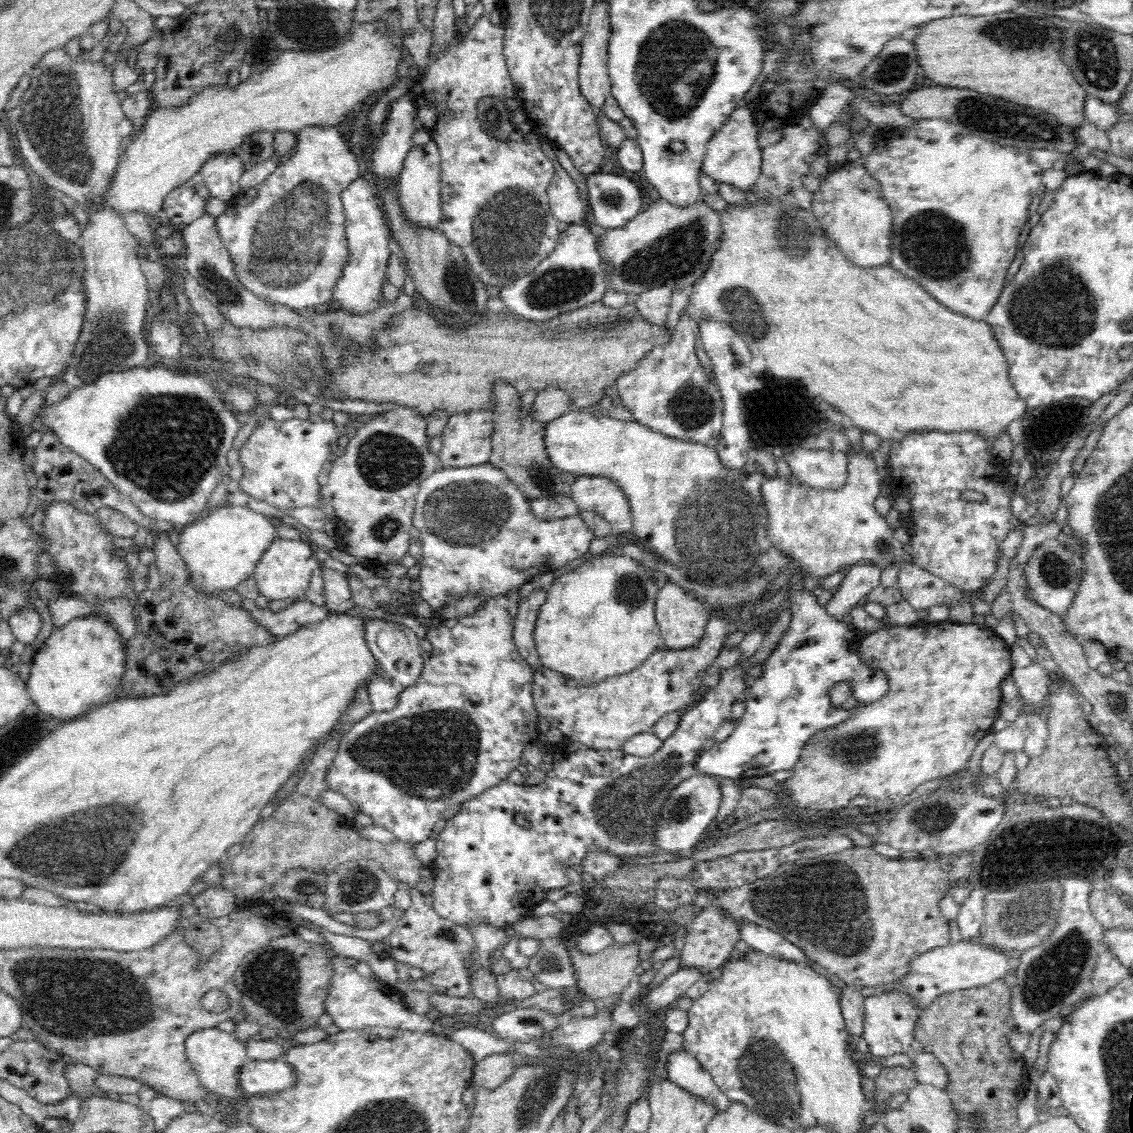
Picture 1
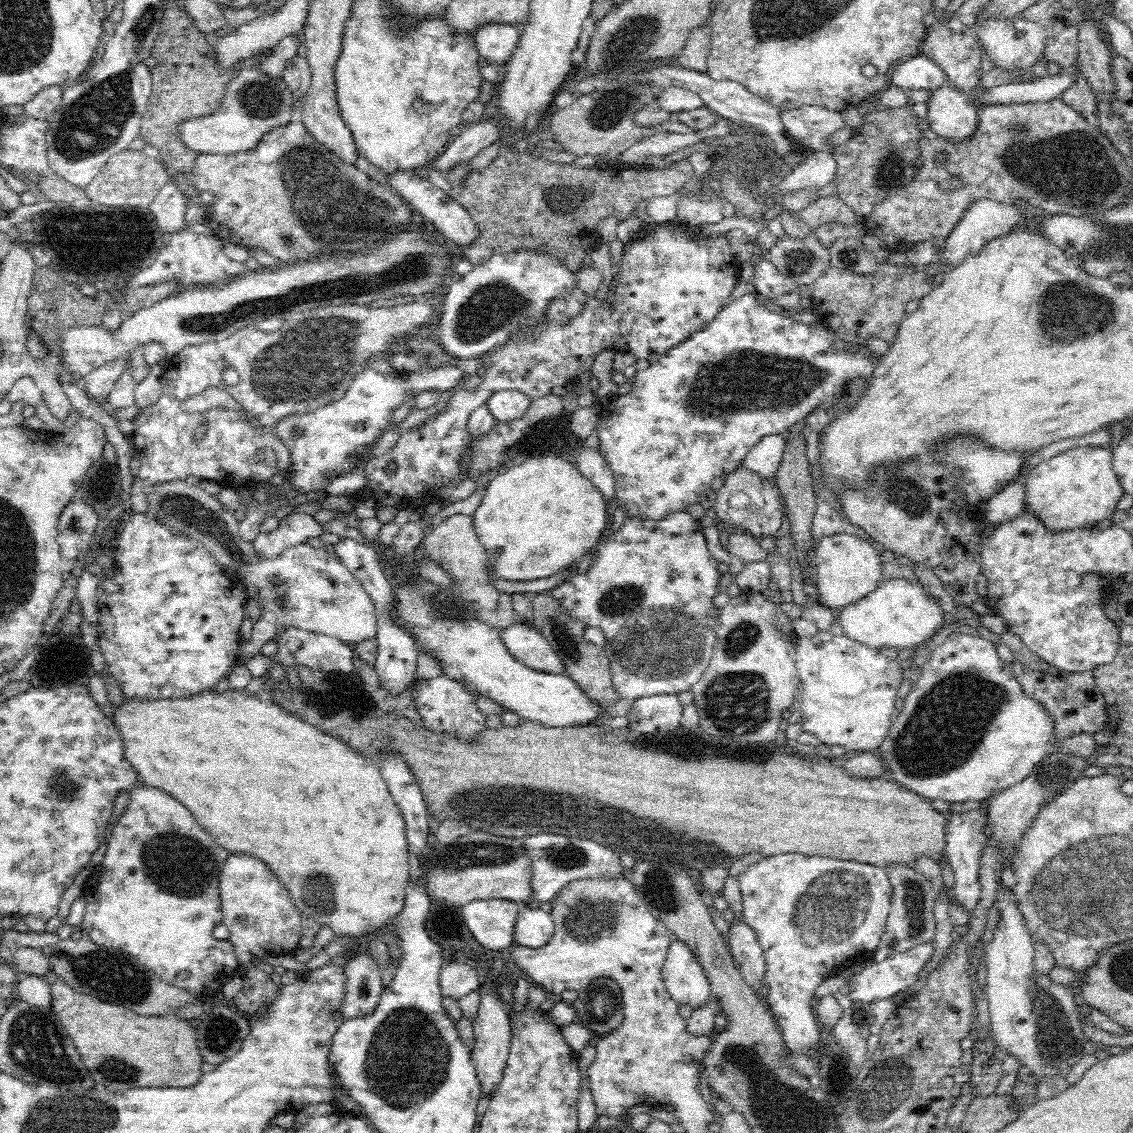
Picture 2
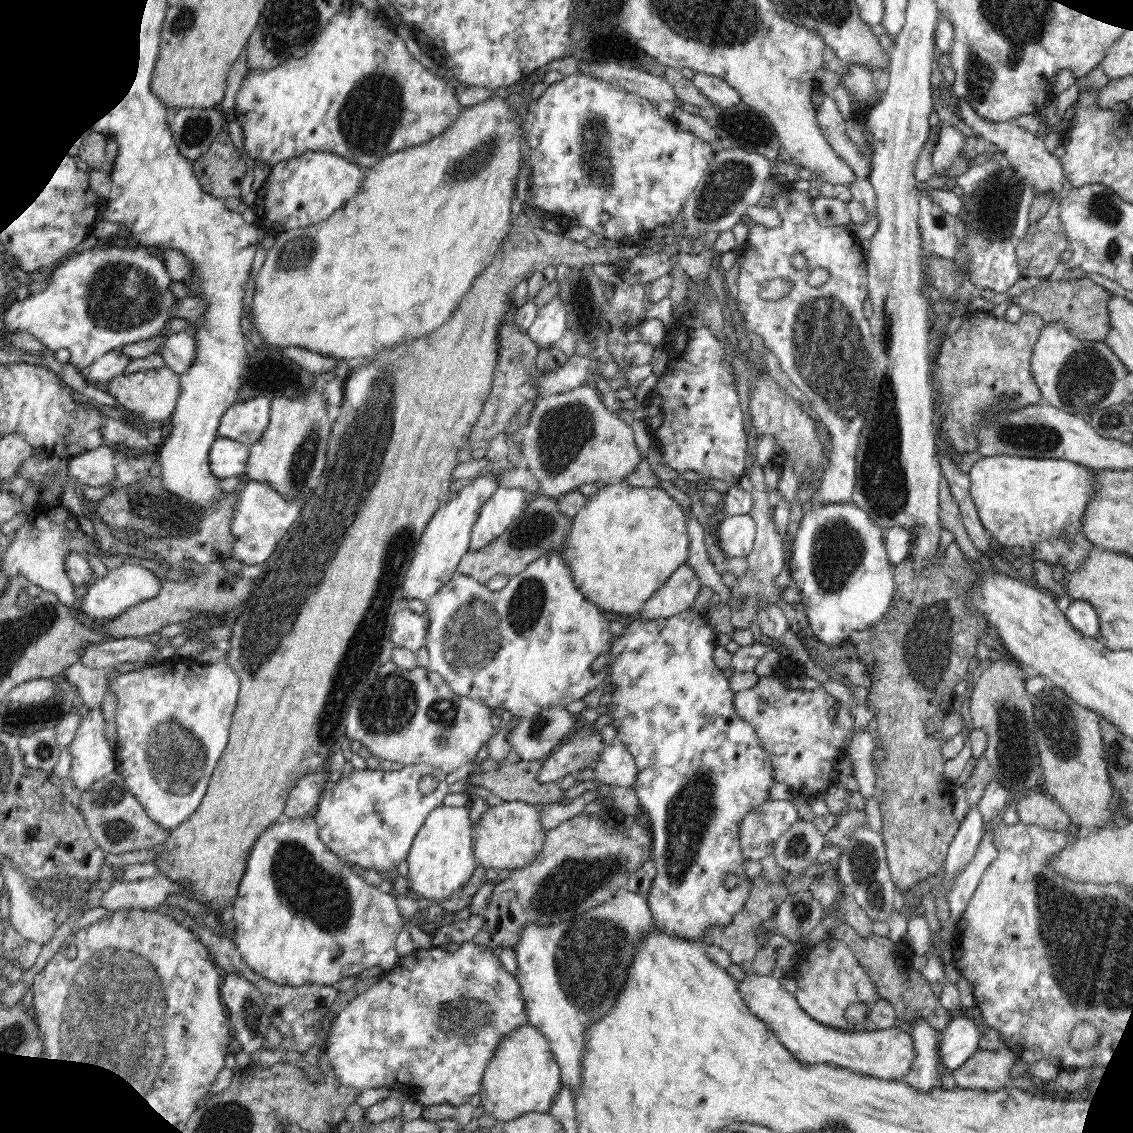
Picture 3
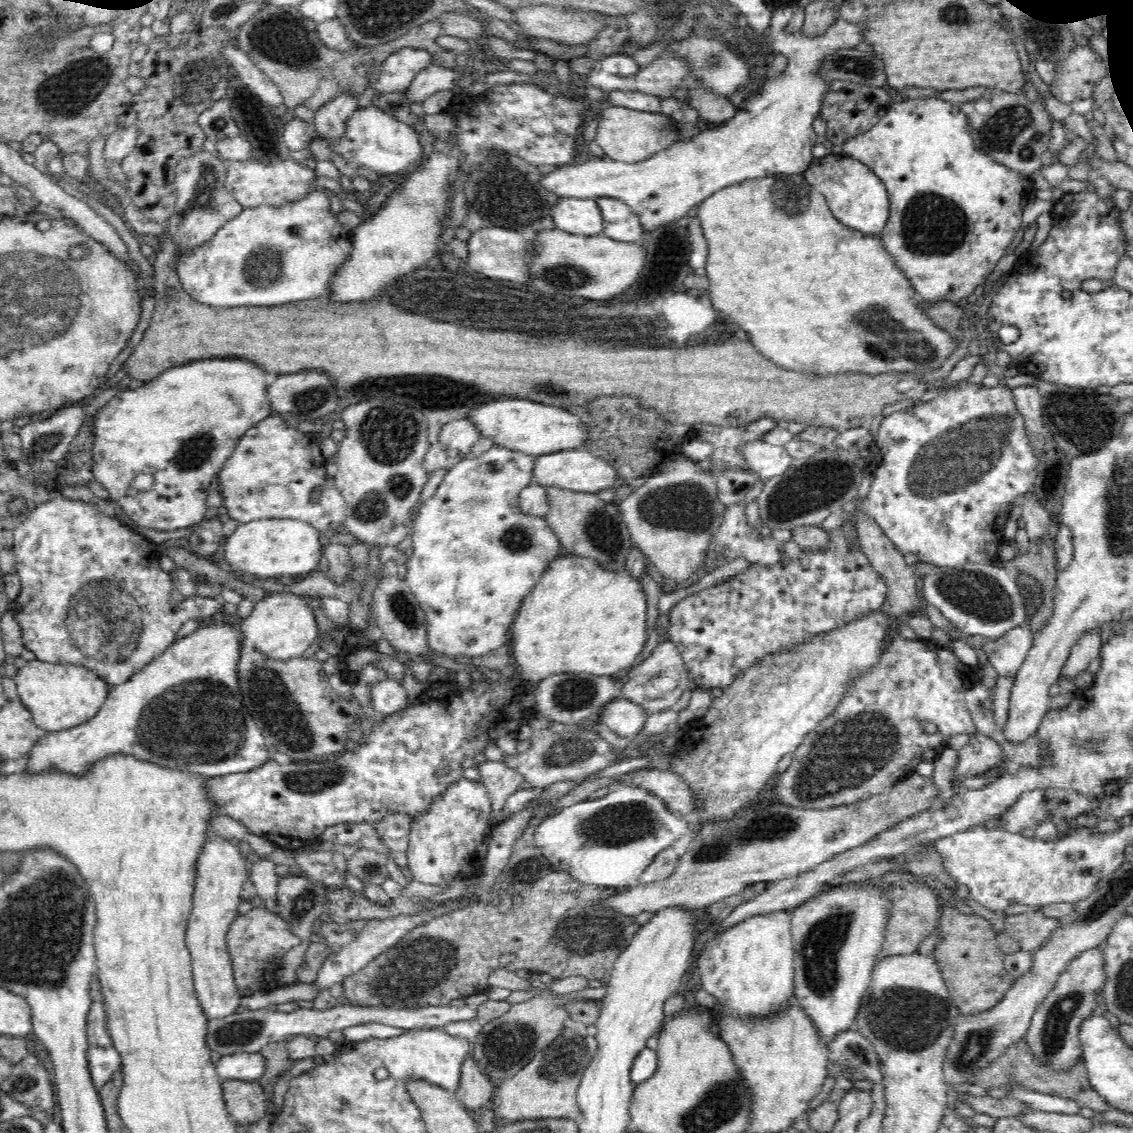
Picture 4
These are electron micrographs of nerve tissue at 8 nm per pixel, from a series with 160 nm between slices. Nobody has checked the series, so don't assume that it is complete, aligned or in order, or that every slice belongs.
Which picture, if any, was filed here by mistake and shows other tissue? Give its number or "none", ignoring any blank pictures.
none

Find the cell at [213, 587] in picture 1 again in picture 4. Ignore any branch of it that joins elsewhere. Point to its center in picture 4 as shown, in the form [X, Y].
[271, 548]

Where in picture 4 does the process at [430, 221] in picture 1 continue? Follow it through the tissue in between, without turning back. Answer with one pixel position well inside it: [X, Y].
[374, 140]

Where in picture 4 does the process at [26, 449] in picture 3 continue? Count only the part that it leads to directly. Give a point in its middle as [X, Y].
[565, 25]

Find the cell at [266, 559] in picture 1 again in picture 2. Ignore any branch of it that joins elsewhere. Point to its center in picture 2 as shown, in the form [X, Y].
[848, 567]

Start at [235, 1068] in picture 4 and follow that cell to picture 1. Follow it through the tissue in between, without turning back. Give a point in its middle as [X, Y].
[273, 1076]

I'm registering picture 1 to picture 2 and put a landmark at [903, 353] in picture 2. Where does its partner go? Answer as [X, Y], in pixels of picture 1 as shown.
[247, 799]

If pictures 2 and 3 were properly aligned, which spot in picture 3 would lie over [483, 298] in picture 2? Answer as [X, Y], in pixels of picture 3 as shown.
[846, 531]

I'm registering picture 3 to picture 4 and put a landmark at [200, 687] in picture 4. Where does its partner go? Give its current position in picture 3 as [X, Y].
[560, 942]

